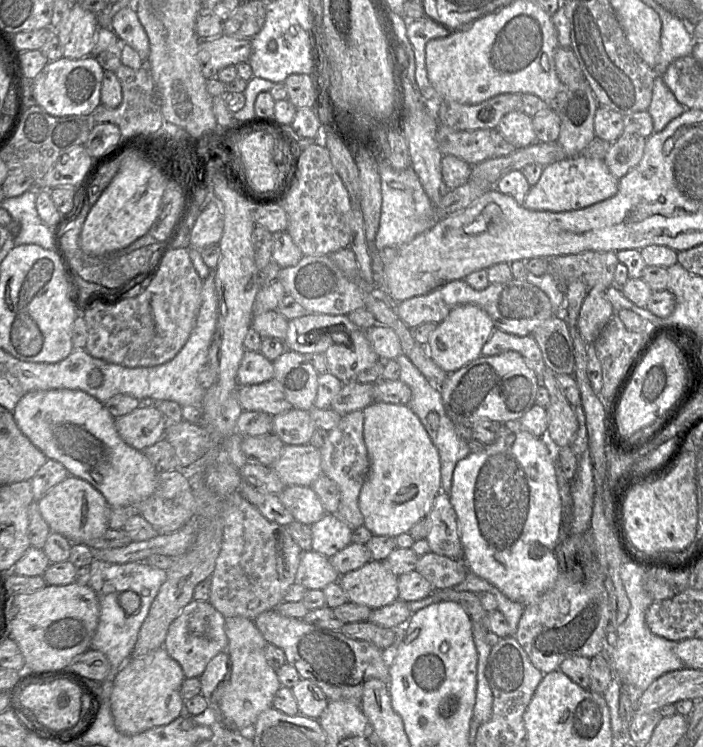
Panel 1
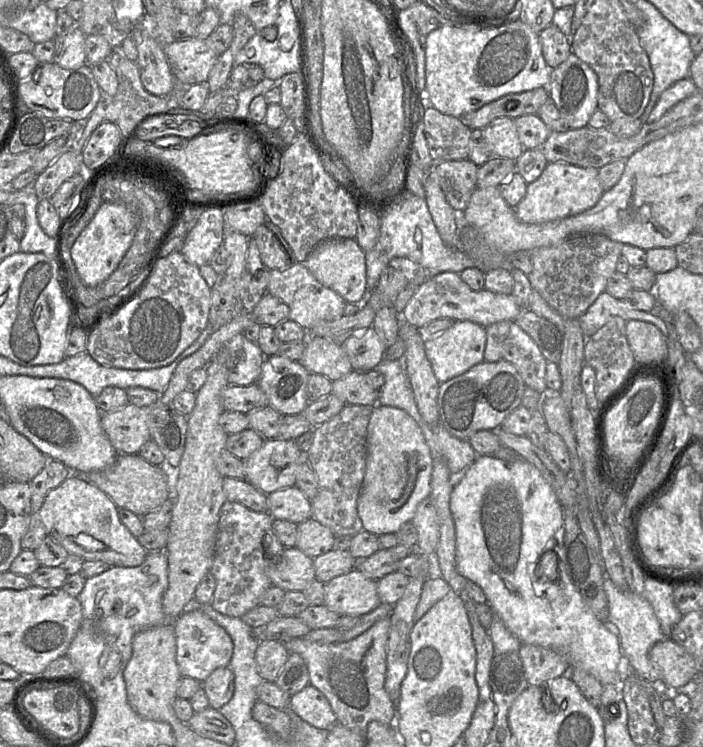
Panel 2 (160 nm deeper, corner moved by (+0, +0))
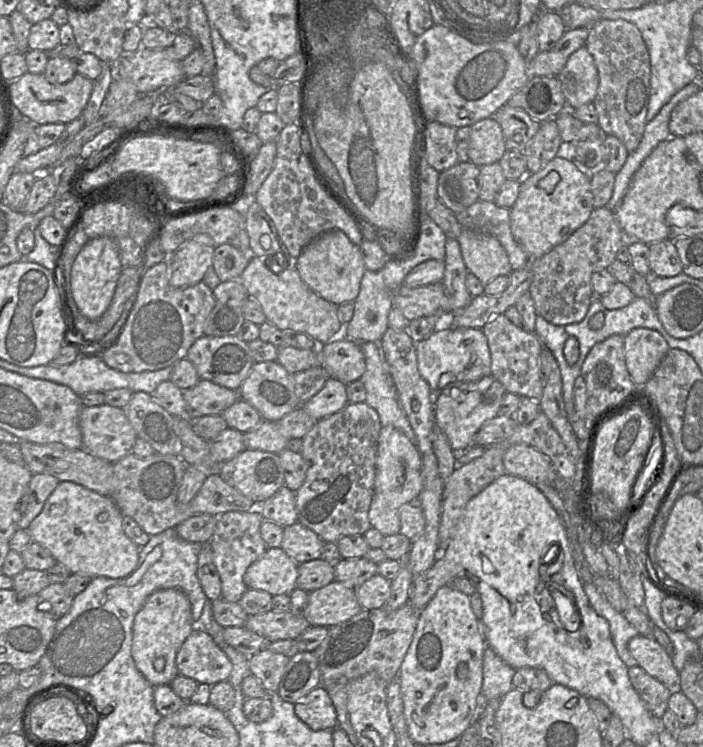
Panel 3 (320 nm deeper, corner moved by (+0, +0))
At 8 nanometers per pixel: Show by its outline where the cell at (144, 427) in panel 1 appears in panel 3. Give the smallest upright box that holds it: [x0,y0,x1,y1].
[79,404,137,463]

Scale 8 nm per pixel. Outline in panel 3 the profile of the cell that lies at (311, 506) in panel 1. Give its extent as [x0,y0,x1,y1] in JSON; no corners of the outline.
[257,485,297,527]

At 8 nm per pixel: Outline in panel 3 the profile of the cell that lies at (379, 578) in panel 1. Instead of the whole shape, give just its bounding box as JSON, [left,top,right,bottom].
[304,581,362,627]

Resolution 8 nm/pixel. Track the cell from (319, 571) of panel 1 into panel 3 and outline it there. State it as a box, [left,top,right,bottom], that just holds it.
[244,547,298,596]

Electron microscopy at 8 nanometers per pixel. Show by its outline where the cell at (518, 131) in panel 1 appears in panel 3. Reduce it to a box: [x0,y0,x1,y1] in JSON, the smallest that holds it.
[469,117,507,167]

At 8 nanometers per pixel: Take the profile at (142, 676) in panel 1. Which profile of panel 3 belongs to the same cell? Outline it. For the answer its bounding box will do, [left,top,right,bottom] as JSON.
[131,588,196,686]

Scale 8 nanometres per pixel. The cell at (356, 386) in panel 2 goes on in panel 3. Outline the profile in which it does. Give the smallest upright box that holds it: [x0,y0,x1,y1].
[299,377,347,421]

